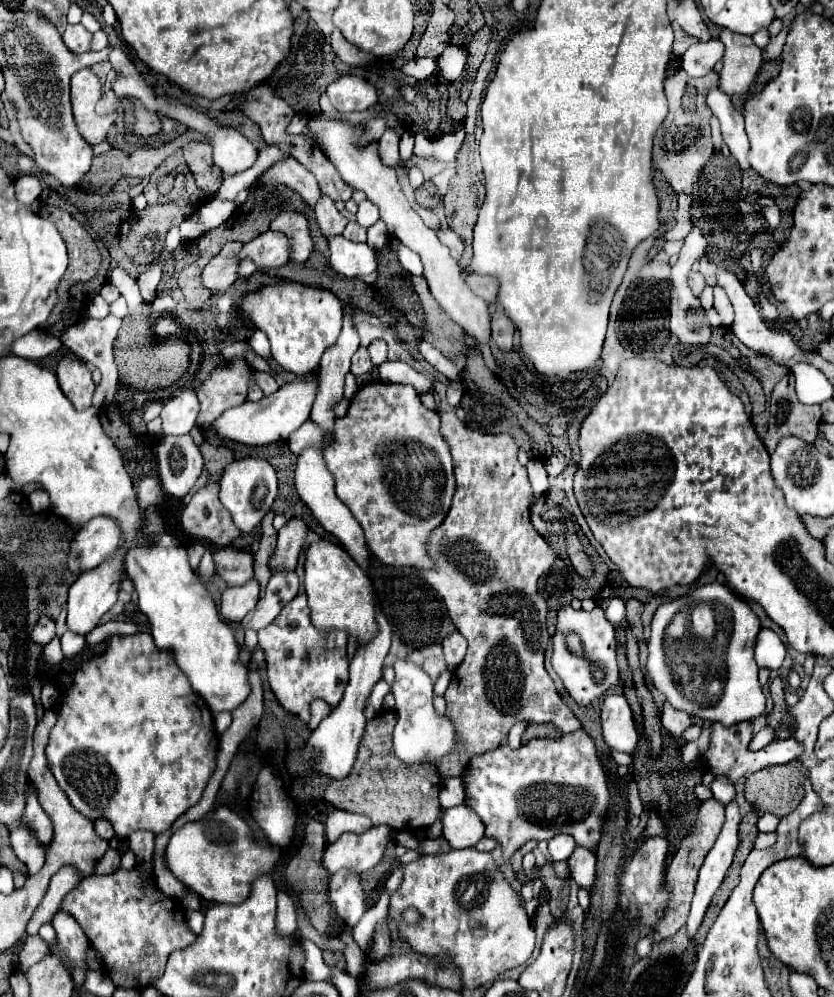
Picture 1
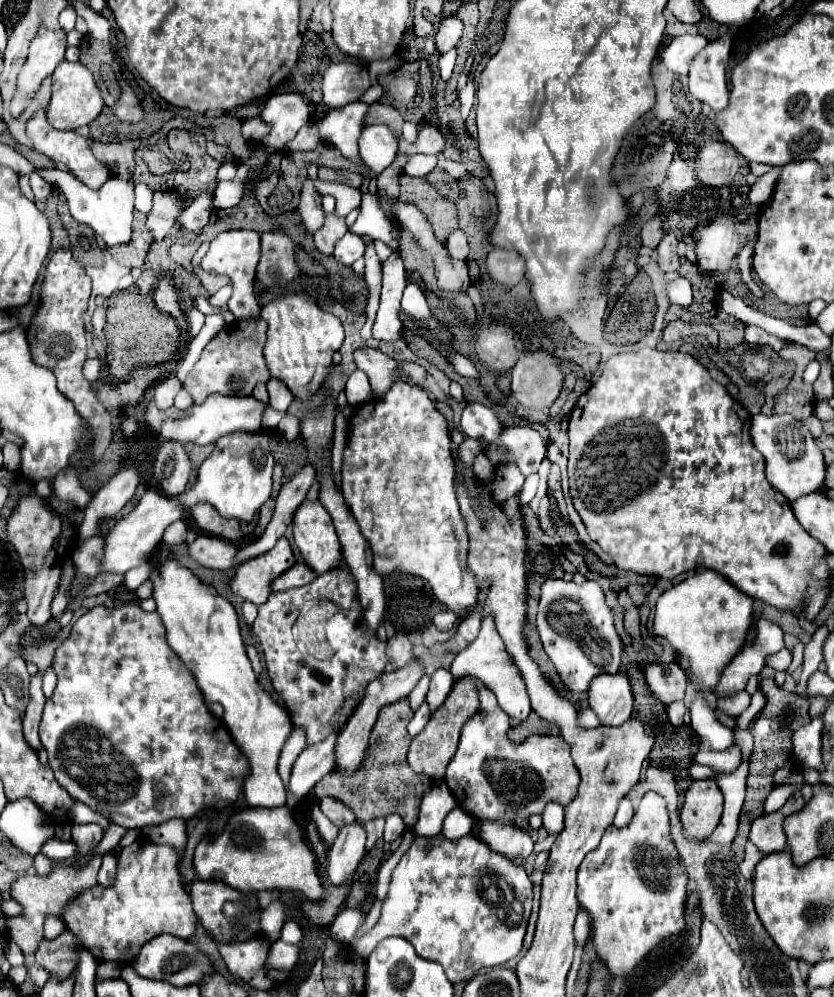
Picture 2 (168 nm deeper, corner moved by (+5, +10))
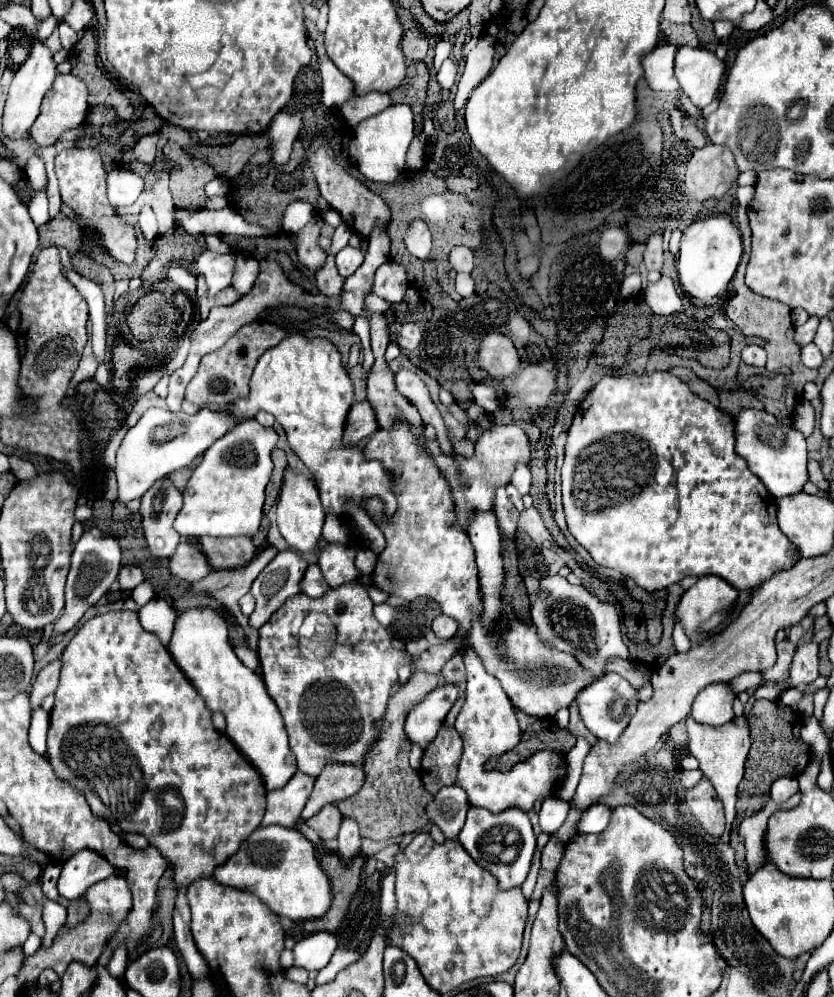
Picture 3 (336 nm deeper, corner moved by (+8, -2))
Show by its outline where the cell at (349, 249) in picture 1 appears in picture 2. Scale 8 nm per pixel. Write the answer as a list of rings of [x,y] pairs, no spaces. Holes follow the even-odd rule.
[[[345,233],[343,239],[335,245],[335,253],[333,257],[343,263],[343,265],[353,265],[359,257],[363,257],[365,253],[365,245],[363,245],[363,239],[359,235],[353,235],[353,233]]]

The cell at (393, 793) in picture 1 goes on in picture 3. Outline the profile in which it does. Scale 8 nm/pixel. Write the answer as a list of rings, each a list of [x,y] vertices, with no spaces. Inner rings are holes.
[[[414,673],[410,681],[390,697],[384,721],[380,725],[380,735],[372,743],[372,747],[366,753],[366,781],[362,789],[344,799],[338,801],[336,807],[338,811],[354,819],[360,825],[360,835],[370,837],[370,839],[388,839],[388,837],[400,837],[406,833],[416,833],[422,831],[428,825],[428,819],[424,815],[424,807],[432,799],[428,791],[424,791],[424,785],[420,783],[420,775],[416,769],[410,767],[408,763],[408,753],[410,753],[410,741],[404,731],[406,715],[410,709],[424,699],[436,685],[442,683],[440,675],[424,675],[424,673]],[[418,817],[420,817],[420,827],[418,827]]]

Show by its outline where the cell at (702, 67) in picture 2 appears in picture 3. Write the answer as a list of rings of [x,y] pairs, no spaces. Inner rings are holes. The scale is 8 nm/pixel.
[[[678,47],[676,55],[676,77],[688,95],[688,99],[704,109],[718,95],[718,87],[724,75],[724,61],[718,59],[712,51]]]

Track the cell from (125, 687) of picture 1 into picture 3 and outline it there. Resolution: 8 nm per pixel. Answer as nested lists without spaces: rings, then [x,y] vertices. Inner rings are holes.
[[[108,611],[106,615],[98,615],[88,619],[78,633],[70,639],[70,643],[64,647],[62,651],[62,671],[60,671],[60,681],[58,681],[58,689],[54,693],[56,701],[54,707],[50,711],[50,729],[48,729],[48,761],[54,767],[54,773],[58,779],[66,781],[70,787],[78,789],[92,813],[96,817],[106,819],[110,825],[118,825],[122,831],[132,831],[132,833],[140,833],[148,839],[150,845],[154,845],[156,849],[160,849],[160,853],[170,859],[172,865],[176,865],[174,869],[174,881],[178,885],[178,899],[176,899],[176,911],[174,911],[174,943],[192,975],[192,981],[202,981],[202,979],[210,979],[212,973],[208,971],[208,963],[202,957],[202,953],[196,949],[192,933],[190,933],[190,911],[188,911],[188,901],[186,901],[186,889],[188,883],[196,881],[202,875],[212,875],[214,867],[218,867],[220,863],[224,863],[230,855],[234,855],[240,847],[240,843],[262,823],[264,817],[264,809],[266,809],[266,791],[264,791],[264,783],[258,775],[258,771],[244,759],[244,755],[240,755],[238,761],[238,749],[234,747],[234,743],[224,735],[218,733],[212,727],[212,713],[206,709],[204,701],[200,699],[198,691],[192,687],[192,683],[188,683],[186,675],[176,667],[176,663],[172,661],[172,657],[168,655],[166,647],[162,645],[160,637],[156,633],[146,631],[140,625],[138,613],[136,611]]]

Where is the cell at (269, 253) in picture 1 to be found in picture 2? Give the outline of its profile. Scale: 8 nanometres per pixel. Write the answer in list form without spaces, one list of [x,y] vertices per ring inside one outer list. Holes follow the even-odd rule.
[[[225,231],[217,239],[211,241],[209,251],[205,253],[201,261],[201,267],[205,271],[227,275],[233,281],[233,295],[229,299],[229,311],[235,315],[235,319],[257,317],[261,311],[253,295],[255,267],[259,263],[259,245],[261,245],[261,235],[257,231]]]

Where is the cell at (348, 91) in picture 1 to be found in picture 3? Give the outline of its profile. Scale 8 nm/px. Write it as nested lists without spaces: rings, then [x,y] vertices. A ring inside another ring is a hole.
[[[332,61],[320,63],[320,77],[322,77],[322,103],[330,109],[340,109],[346,101],[356,95],[354,83],[332,65]]]

